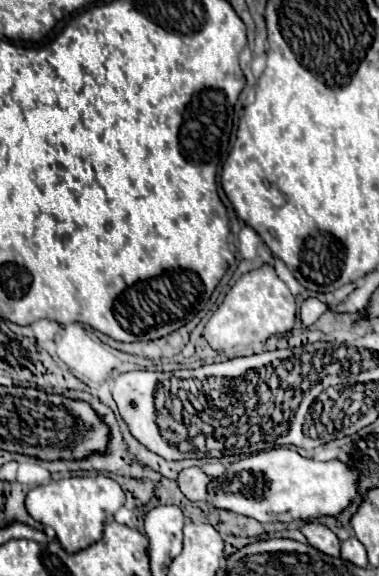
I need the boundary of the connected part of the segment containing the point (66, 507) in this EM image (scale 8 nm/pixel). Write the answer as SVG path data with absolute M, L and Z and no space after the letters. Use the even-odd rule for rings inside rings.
M104 475L96 477L70 477L38 485L26 493L26 511L34 521L48 525L56 531L56 539L64 551L76 553L102 539L106 519L124 505L126 497L116 481Z

